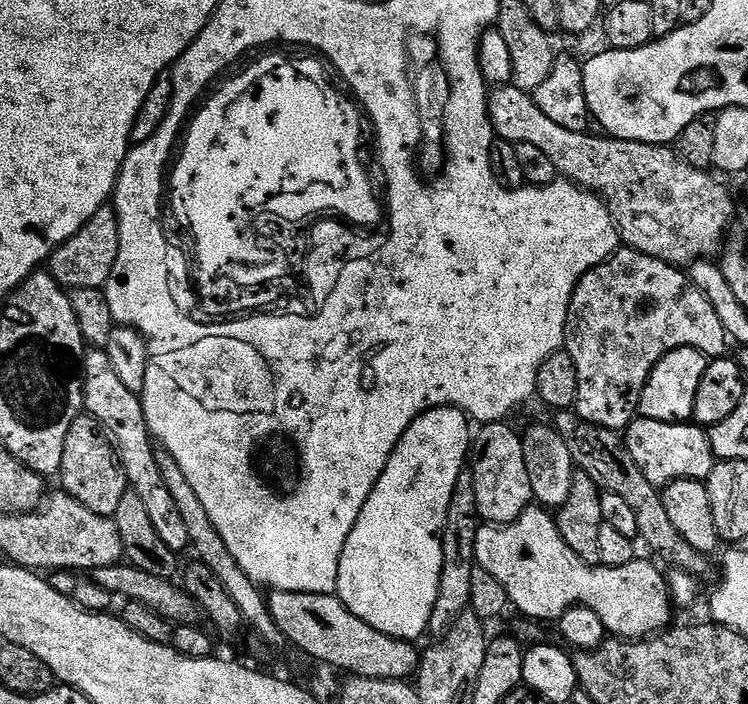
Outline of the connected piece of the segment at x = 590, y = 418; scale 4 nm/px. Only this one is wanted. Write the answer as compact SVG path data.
M624 246L578 282L566 318L564 343L578 369L575 412L594 426L624 430L636 419L642 390L663 356L679 348L693 348L703 356L720 358L727 353L724 351L730 345L730 337L722 326L722 318L714 314L714 306L710 306L706 294L698 290L687 271Z

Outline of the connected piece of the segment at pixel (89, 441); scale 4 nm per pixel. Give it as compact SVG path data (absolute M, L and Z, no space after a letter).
M82 414L74 418L70 425L70 434L66 434L66 450L62 450L62 466L58 473L59 487L68 495L73 496L86 510L94 510L94 514L115 517L118 505L122 503L122 494L130 491L124 467L120 461L120 454L115 444L112 443L107 432L100 427L99 420L92 416Z

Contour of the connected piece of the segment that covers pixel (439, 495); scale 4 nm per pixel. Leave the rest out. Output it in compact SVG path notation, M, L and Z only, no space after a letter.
M449 406L423 412L406 434L402 434L394 454L390 454L390 462L386 462L386 470L382 470L382 478L378 478L366 506L362 506L358 522L354 530L350 530L350 538L346 538L335 595L355 616L362 618L362 622L387 636L416 642L420 635L428 632L442 574L440 534L444 531L450 498L461 472L465 471L474 439L473 429L468 429L468 424L470 417L461 408Z

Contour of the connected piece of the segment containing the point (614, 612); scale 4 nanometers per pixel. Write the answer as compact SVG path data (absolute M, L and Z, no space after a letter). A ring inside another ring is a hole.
M530 506L514 522L509 524L484 524L478 530L476 543L476 562L482 569L494 574L498 582L506 589L508 603L513 609L517 608L522 615L528 616L529 621L540 620L559 621L562 614L571 608L589 608L602 618L605 633L621 640L643 640L657 635L673 623L673 605L670 603L670 593L665 573L659 572L648 560L637 558L626 566L605 568L582 562L570 546L562 538L556 525L555 515L540 506Z

